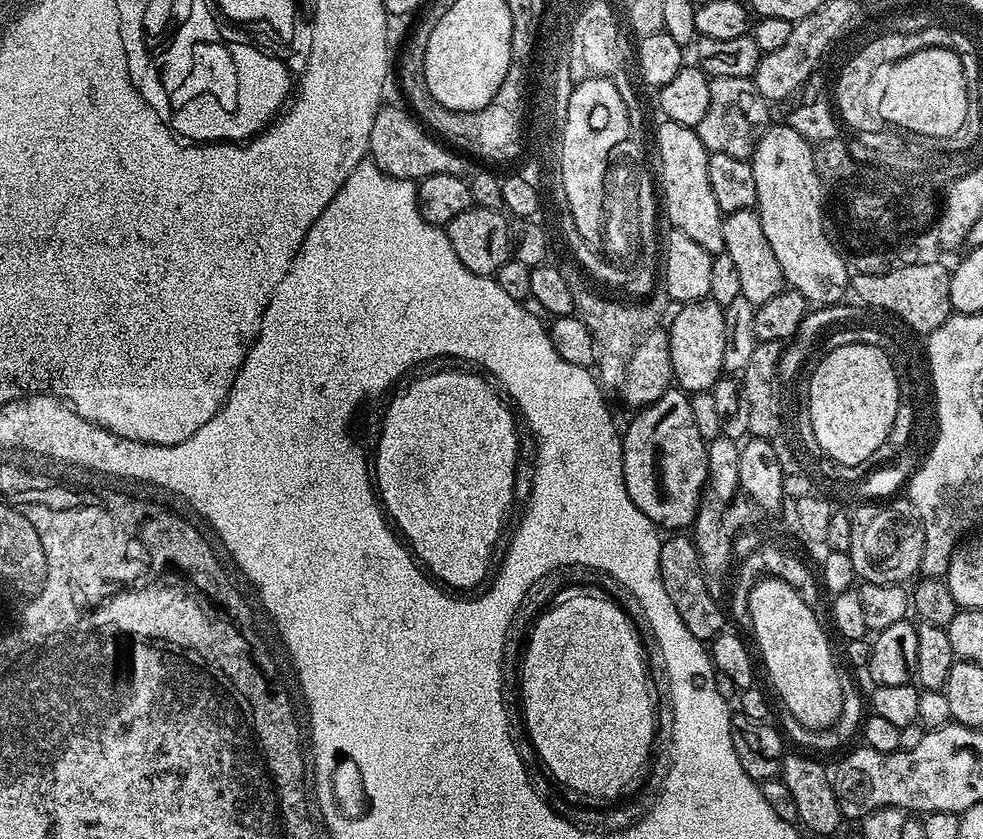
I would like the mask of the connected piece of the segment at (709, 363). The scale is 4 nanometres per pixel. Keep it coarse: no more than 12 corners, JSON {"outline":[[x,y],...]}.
{"outline":[[681,304],[666,328],[675,387],[711,392],[724,372],[724,309]]}

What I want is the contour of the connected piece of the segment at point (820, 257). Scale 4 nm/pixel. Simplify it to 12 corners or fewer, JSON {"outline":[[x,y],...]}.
{"outline":[[773,123],[750,159],[762,230],[787,287],[845,299],[823,230],[813,145]]}

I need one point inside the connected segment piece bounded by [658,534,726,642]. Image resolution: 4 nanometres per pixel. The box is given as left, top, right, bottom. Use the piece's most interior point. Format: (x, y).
(682, 574)

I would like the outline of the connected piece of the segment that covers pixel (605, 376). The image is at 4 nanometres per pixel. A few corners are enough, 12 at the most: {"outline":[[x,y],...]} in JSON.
{"outline":[[567,273],[574,315],[600,351],[599,383],[619,385],[629,353],[661,327],[660,304],[623,304]]}

